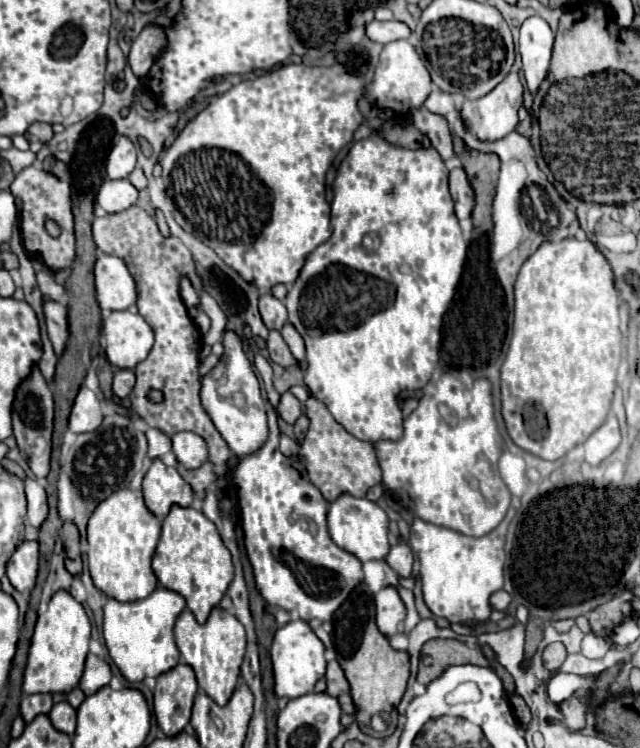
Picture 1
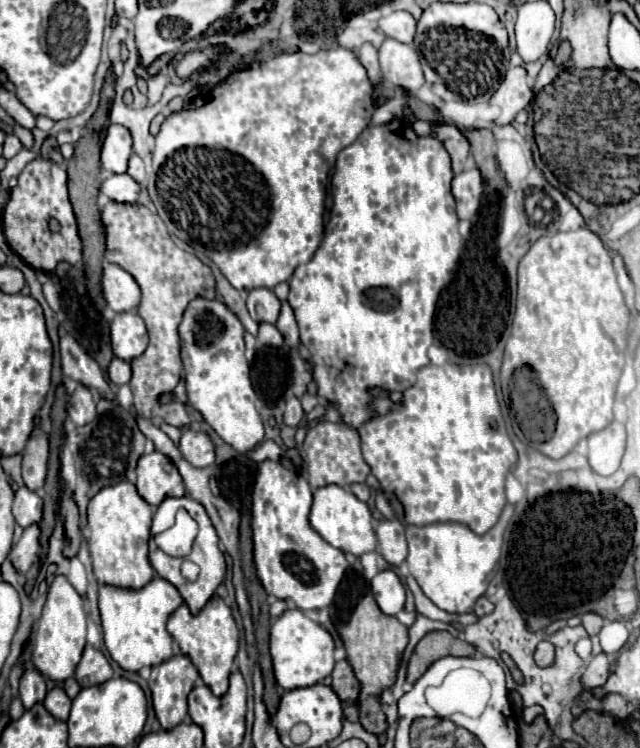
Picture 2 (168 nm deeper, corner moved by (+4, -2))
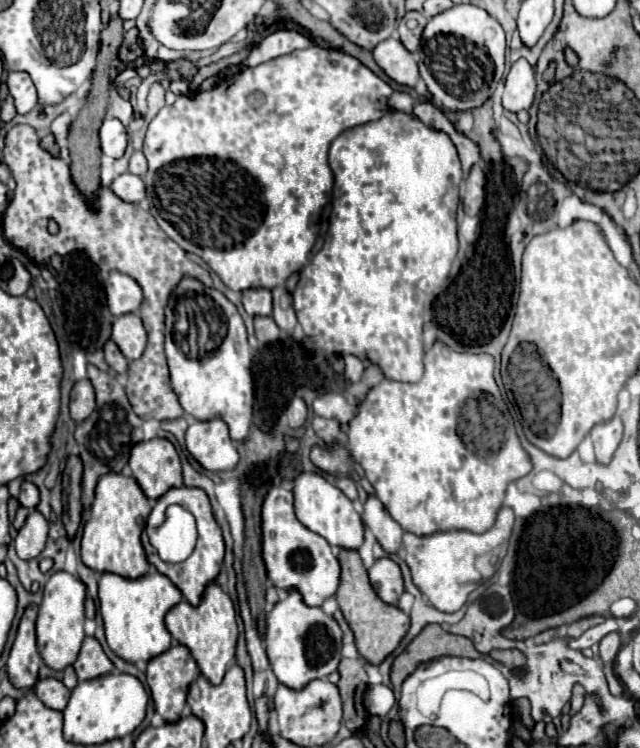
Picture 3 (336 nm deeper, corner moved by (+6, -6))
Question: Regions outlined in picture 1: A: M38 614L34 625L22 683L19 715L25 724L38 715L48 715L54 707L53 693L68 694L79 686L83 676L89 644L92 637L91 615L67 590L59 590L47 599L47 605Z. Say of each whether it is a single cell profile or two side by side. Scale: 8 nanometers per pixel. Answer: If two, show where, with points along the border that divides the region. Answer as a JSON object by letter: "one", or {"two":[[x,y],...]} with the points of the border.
{"A":{"two":[[23,694],[45,692],[51,694]]}}

